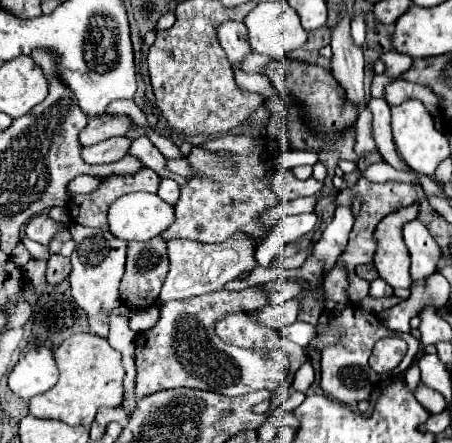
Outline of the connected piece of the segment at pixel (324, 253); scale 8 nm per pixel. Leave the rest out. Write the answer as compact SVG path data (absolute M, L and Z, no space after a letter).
M339 206L335 210L333 220L323 230L319 244L313 246L313 256L323 262L323 276L329 274L329 270L335 266L341 250L345 250L351 226L353 226L351 210L347 206Z

